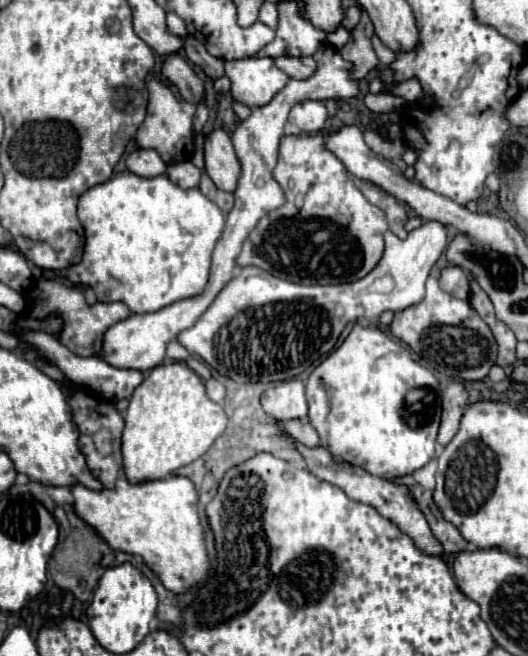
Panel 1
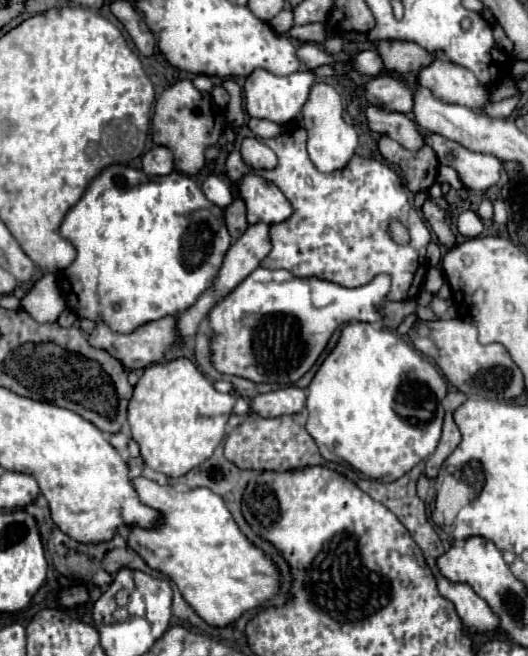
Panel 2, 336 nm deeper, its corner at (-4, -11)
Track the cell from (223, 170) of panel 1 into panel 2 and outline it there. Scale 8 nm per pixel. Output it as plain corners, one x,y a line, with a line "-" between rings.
247,173
239,181
239,197
245,201
247,221
251,225
259,221
273,225
285,221
291,215
289,201
279,187
255,173

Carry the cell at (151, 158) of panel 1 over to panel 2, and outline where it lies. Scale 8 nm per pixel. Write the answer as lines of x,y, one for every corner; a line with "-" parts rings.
153,147
141,163
147,175
169,175
173,171
173,153
167,147

